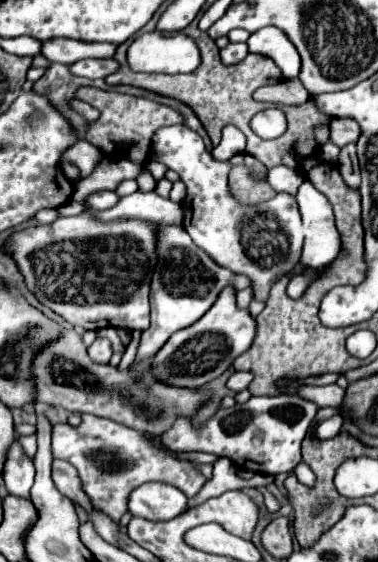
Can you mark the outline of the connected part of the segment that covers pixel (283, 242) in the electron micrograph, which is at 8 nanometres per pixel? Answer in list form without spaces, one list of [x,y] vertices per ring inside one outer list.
[[[170,125],[154,131],[152,159],[176,171],[186,185],[186,199],[182,201],[182,223],[192,241],[220,267],[246,275],[252,281],[250,287],[254,291],[254,301],[266,301],[270,287],[300,261],[304,235],[296,199],[290,193],[276,193],[276,197],[270,201],[258,203],[254,207],[240,207],[228,191],[230,169],[234,165],[244,165],[252,169],[254,177],[264,179],[266,167],[262,167],[262,163],[248,153],[238,153],[228,161],[216,161],[206,149],[202,137],[186,125]]]

